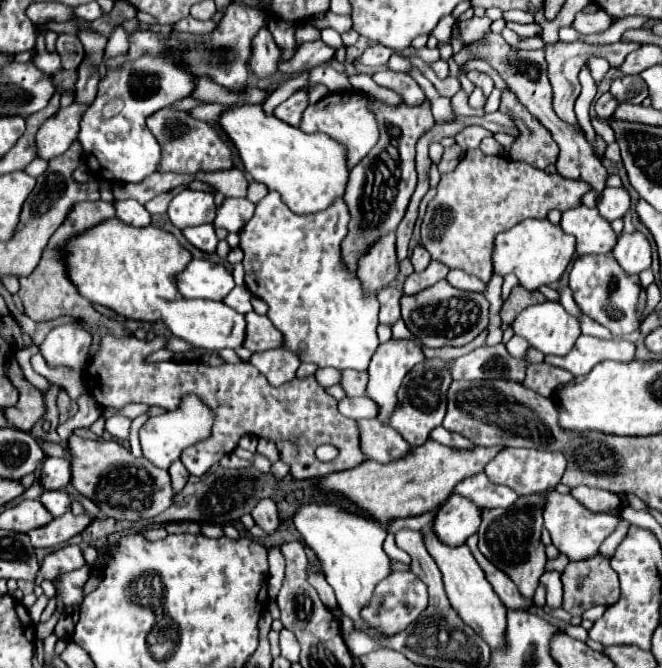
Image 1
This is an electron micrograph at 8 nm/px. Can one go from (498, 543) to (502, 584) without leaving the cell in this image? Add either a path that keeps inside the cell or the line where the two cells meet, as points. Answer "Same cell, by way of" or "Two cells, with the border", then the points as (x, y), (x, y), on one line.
Two cells, with the border (477, 533), (479, 537), (477, 546), (480, 548), (480, 551), (516, 583), (521, 596), (532, 598)

